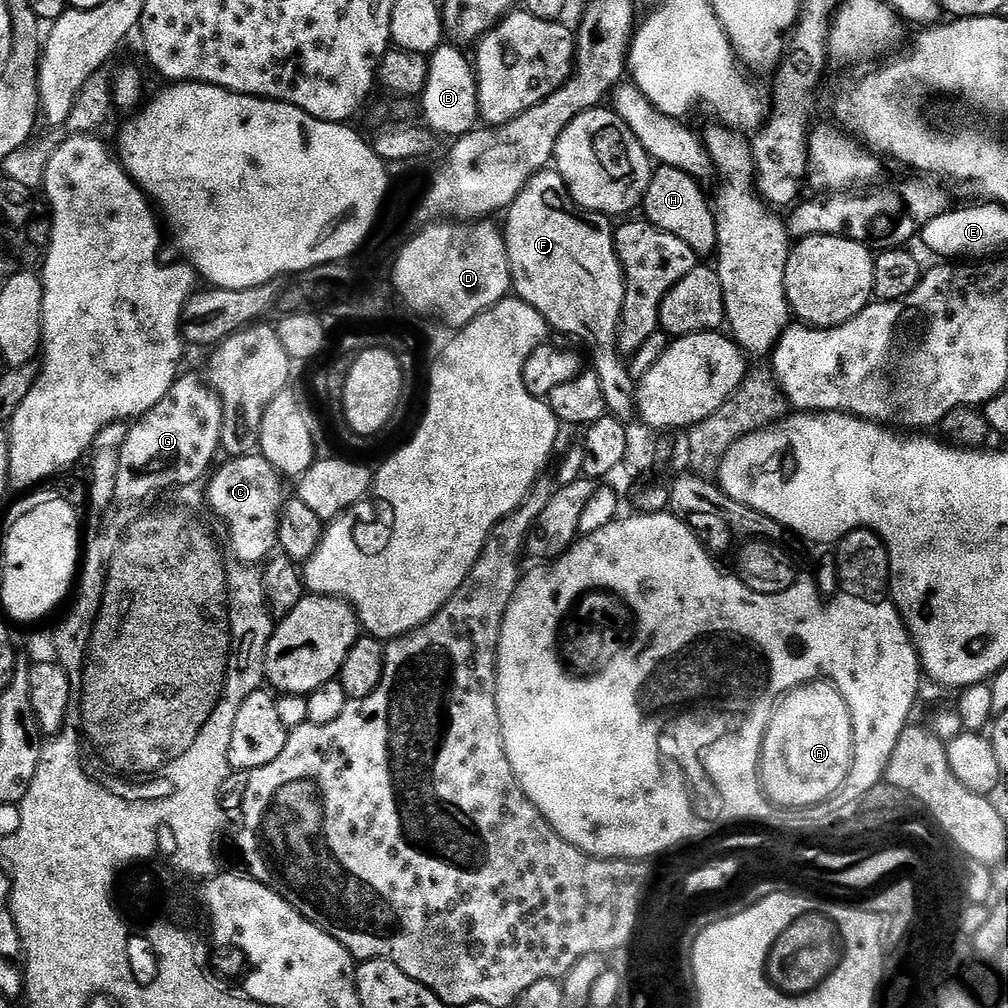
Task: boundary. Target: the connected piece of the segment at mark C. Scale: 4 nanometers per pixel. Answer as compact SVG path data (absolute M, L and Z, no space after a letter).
M240 454L228 458L218 468L207 481L208 504L224 519L233 554L244 564L263 565L278 548L280 510L286 499L284 488L280 485L282 477L269 460L259 454Z

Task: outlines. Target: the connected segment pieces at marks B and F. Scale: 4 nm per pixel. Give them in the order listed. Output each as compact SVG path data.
M445 42L428 57L428 81L418 100L424 107L427 127L437 137L459 138L473 131L478 124L476 73L469 57L467 60L455 47L459 48L455 43Z
M554 170L540 172L514 198L506 210L508 221L502 224L504 245L508 248L508 261L512 267L512 286L515 295L526 301L548 321L549 329L565 332L581 340L592 351L591 367L602 382L602 394L608 412L617 420L627 421L636 406L636 385L629 365L624 364L618 347L620 315L624 309L624 267L616 253L614 224L600 212L585 212L573 206L562 193L562 178Z

